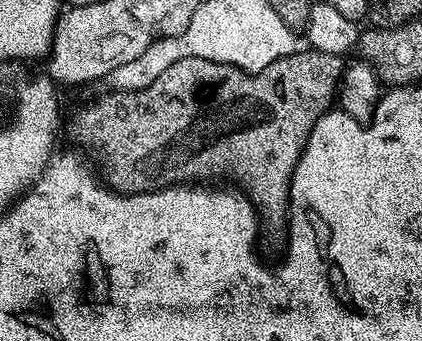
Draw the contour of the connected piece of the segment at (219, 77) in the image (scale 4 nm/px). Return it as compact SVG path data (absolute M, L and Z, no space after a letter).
M312 48L298 49L296 54L283 56L275 60L267 68L263 68L257 74L249 74L237 66L228 66L225 62L215 60L203 60L202 58L188 58L179 60L155 80L155 84L147 84L147 88L142 90L113 90L105 94L102 98L94 100L90 106L85 106L73 118L73 123L68 123L67 130L73 133L73 138L81 146L90 146L97 153L97 158L101 161L99 174L104 185L118 194L146 194L148 190L161 190L164 186L179 186L182 184L201 184L205 178L230 178L242 191L247 192L247 197L257 211L257 217L262 223L265 222L271 229L277 230L286 225L287 211L289 209L289 185L293 179L293 173L299 162L299 156L309 139L311 128L317 119L334 105L339 94L341 76L345 73L346 63L342 55L319 52Z

